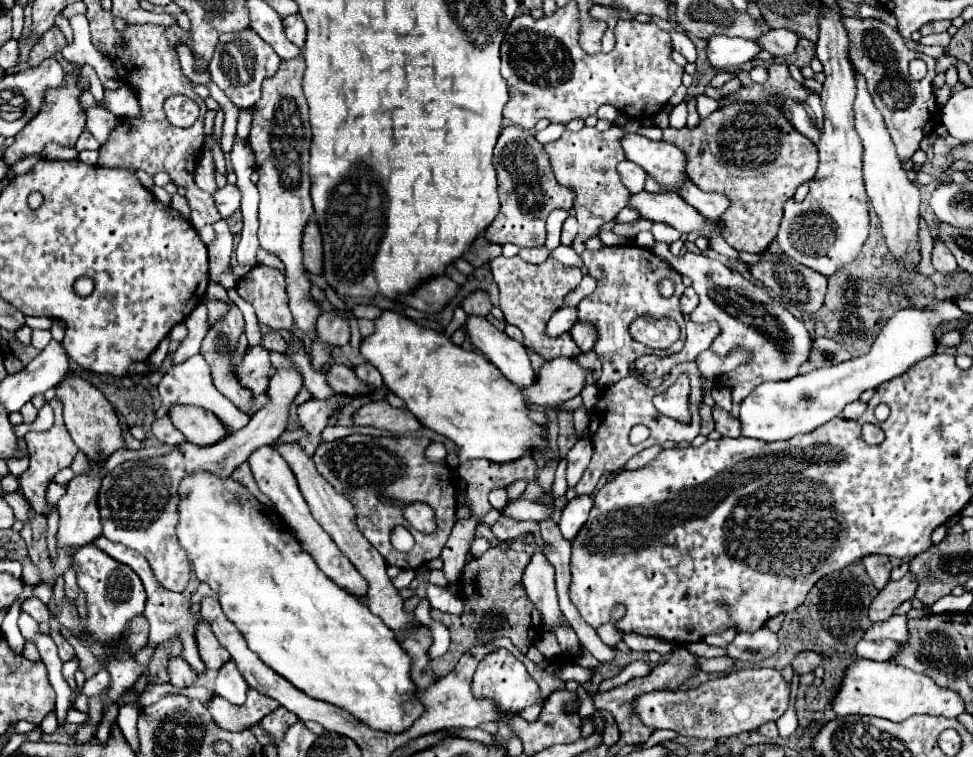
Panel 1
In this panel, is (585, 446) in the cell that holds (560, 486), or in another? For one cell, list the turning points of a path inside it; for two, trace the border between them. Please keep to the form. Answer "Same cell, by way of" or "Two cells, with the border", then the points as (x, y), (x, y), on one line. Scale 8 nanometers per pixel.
Two cells, with the border (567, 458), (568, 465), (566, 478), (569, 487)

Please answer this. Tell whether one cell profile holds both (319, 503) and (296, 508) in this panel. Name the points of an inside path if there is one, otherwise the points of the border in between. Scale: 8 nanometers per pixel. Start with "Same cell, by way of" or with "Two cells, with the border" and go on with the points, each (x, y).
Two cells, with the border (291, 469), (296, 477), (300, 492), (302, 492), (304, 500), (306, 500), (310, 507), (311, 515), (330, 535), (333, 541)

